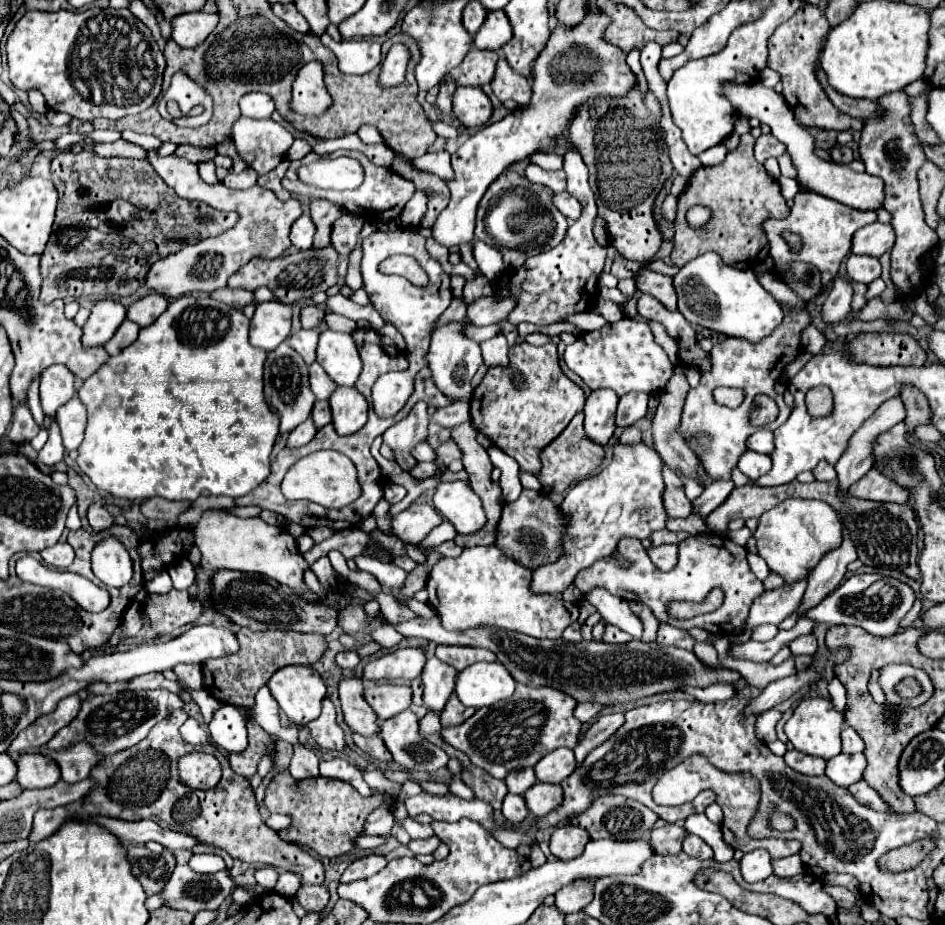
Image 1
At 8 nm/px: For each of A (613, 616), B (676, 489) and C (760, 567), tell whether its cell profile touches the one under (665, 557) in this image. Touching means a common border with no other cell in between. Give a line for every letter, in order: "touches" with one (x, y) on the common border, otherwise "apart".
A: apart
B: apart
C: apart

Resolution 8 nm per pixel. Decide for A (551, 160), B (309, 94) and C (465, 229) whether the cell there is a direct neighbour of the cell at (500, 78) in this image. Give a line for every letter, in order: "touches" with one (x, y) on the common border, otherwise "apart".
A: apart
B: apart
C: touches (531, 95)

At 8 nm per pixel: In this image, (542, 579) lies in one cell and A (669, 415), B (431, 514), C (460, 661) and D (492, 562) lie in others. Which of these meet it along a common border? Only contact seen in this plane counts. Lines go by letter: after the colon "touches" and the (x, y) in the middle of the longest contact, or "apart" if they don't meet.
A: touches (657, 453)
B: apart
C: apart
D: touches (541, 592)

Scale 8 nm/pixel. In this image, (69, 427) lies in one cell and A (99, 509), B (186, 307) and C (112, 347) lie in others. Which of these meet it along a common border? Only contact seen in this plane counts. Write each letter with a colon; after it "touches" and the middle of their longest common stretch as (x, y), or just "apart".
A: apart
B: touches (86, 420)
C: apart

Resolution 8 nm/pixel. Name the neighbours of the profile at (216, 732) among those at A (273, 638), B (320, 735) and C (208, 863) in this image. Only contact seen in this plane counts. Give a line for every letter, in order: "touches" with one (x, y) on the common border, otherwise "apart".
A: touches (229, 704)
B: apart
C: apart

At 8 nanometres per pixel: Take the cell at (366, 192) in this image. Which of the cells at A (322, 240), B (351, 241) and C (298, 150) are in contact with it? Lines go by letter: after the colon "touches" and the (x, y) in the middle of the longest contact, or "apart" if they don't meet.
A: touches (329, 200)
B: touches (355, 214)
C: touches (301, 158)

